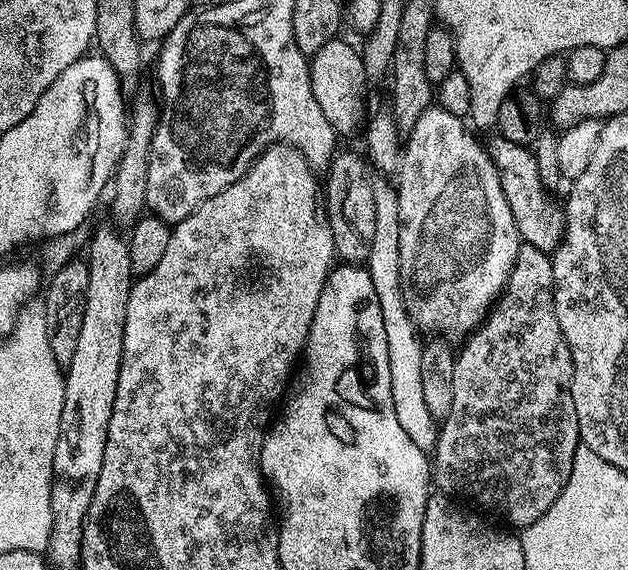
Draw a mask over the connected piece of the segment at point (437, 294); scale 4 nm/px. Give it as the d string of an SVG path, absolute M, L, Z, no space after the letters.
M432 104L422 113L408 132L407 138L410 139L405 139L400 169L396 174L396 189L402 225L400 264L403 271L418 270L424 281L434 281L422 302L421 325L438 326L443 322L446 326L459 326L470 332L486 317L506 287L520 239L489 149L483 143L481 146L474 139L475 131L462 122L465 121L459 115L445 110L441 104Z

